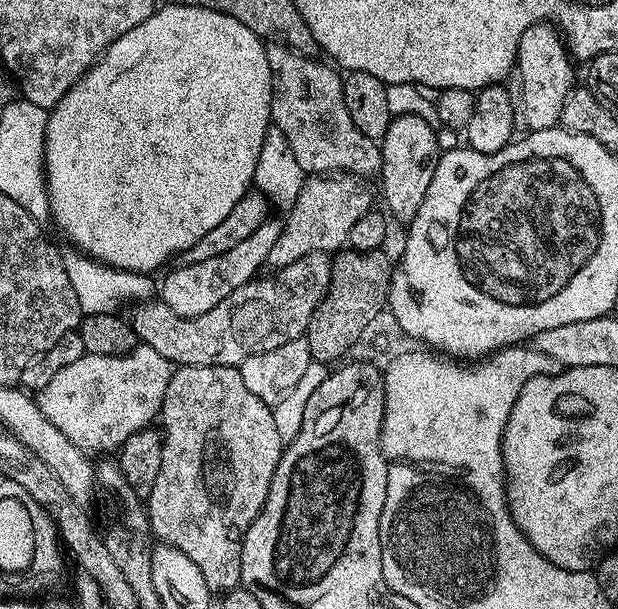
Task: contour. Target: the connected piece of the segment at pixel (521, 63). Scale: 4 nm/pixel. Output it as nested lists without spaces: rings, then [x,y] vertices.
[[[549,22],[535,23],[530,25],[530,29],[526,29],[526,33],[522,33],[522,37],[518,41],[518,49],[516,50],[515,70],[517,72],[520,71],[520,95],[518,91],[518,99],[522,104],[522,123],[523,126],[525,123],[525,128],[528,131],[550,129],[559,124],[562,117],[562,105],[566,103],[566,97],[574,86],[572,66],[574,66],[574,60],[559,30],[553,24]]]

